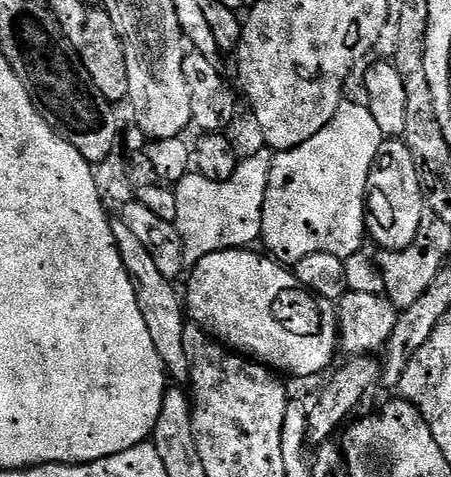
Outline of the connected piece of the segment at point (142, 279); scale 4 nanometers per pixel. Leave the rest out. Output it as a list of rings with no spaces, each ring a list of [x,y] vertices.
[[[111,219],[110,229],[116,238],[116,246],[128,270],[130,281],[134,284],[136,298],[140,302],[140,314],[144,314],[144,326],[148,326],[148,334],[152,334],[152,346],[156,346],[156,354],[160,354],[167,377],[174,382],[189,381],[188,354],[184,354],[184,330],[188,323],[188,316],[184,311],[179,289],[177,292],[174,289],[175,285],[168,278],[164,278],[164,274],[160,274],[152,254],[144,250],[144,245],[136,239],[136,234],[132,234],[132,230],[128,230],[128,226],[122,219]]]

